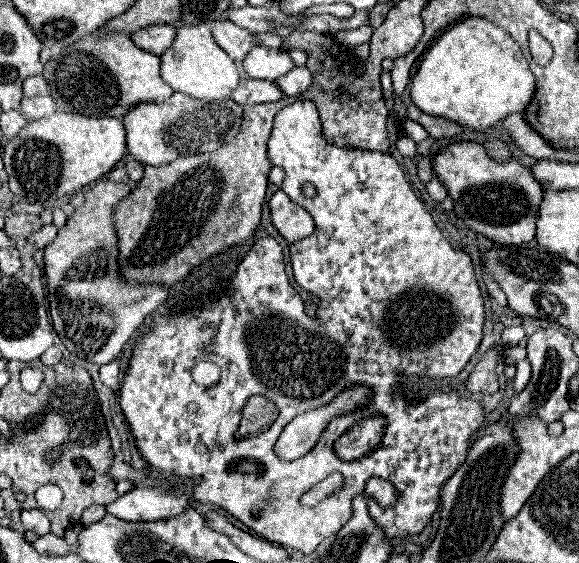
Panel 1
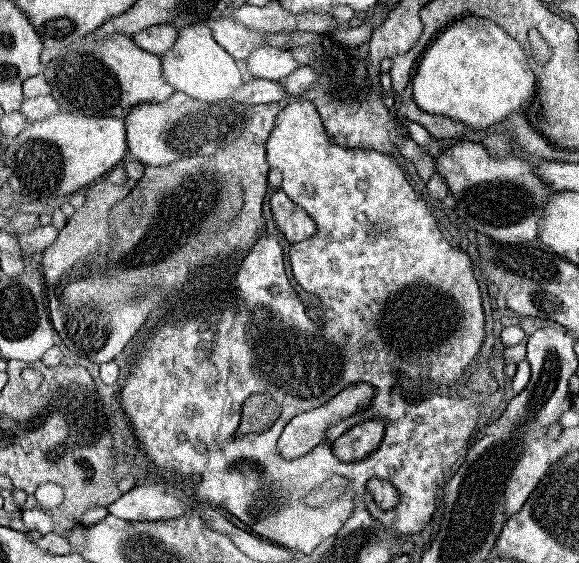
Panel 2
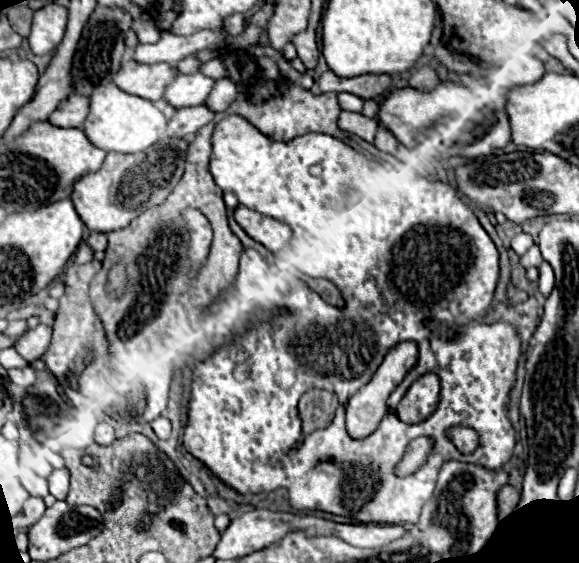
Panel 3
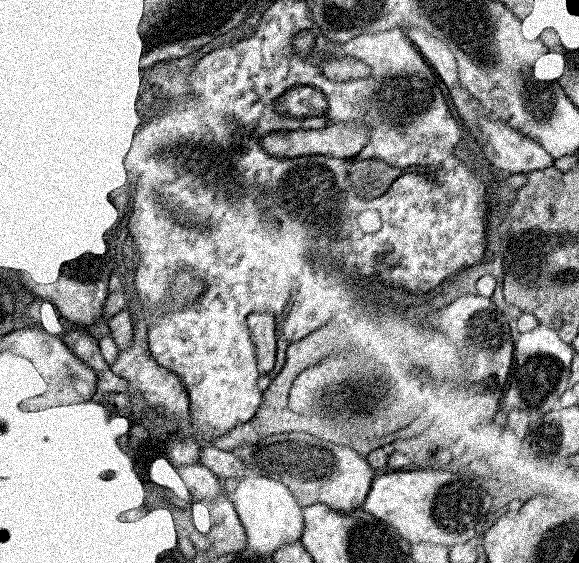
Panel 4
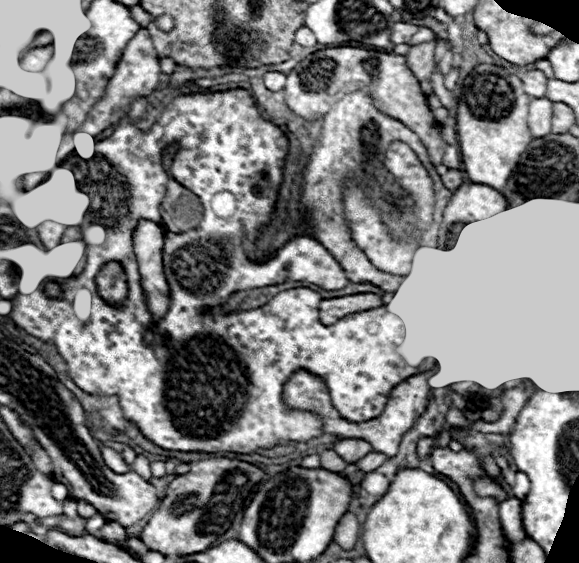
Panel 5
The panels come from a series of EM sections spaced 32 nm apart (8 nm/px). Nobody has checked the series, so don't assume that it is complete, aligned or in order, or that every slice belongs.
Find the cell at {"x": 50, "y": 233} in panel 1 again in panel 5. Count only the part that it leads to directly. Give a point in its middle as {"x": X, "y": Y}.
{"x": 419, "y": 58}

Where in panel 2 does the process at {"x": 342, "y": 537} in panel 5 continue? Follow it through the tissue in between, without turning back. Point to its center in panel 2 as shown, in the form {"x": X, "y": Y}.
{"x": 499, "y": 146}

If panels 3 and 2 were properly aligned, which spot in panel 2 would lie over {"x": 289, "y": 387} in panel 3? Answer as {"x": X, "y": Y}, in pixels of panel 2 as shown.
{"x": 242, "y": 382}

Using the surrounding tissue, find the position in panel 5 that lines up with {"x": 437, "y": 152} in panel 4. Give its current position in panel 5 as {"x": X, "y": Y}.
{"x": 147, "y": 144}

